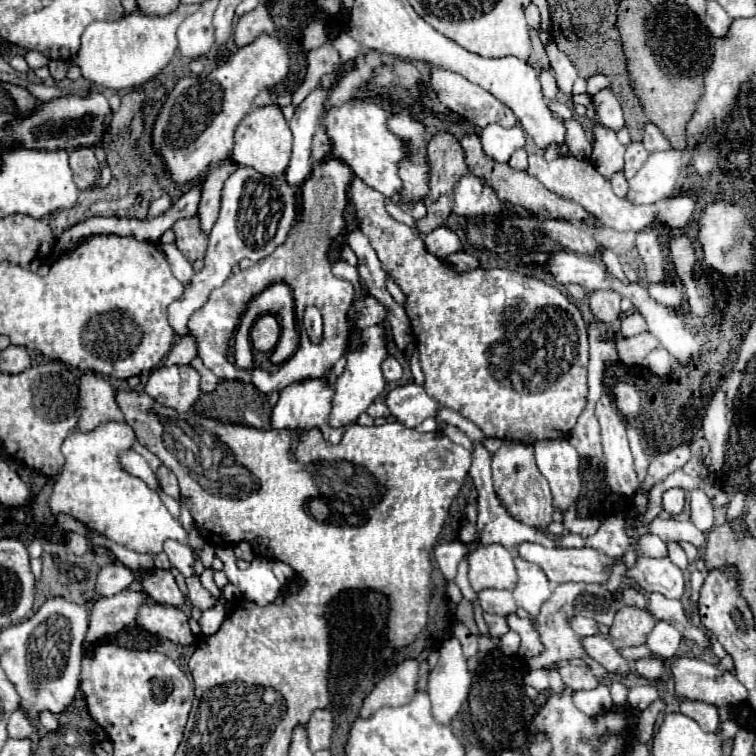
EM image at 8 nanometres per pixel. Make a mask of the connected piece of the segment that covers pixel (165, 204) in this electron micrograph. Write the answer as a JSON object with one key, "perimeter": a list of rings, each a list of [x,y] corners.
{"perimeter":[[[162,195],[160,199],[156,199],[156,201],[152,201],[152,207],[148,209],[148,215],[146,215],[146,219],[156,219],[158,215],[162,215],[164,211],[168,211],[170,209],[170,199],[168,199],[168,195]]]}

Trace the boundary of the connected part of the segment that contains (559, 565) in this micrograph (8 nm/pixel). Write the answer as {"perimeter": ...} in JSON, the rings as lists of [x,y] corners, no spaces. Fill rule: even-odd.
{"perimeter":[[[520,543],[516,547],[518,555],[522,555],[522,559],[532,561],[536,565],[540,565],[540,569],[546,573],[548,581],[554,585],[562,585],[562,583],[596,583],[596,585],[604,585],[610,579],[612,569],[622,563],[622,557],[610,557],[600,549],[592,549],[592,547],[582,547],[582,549],[546,549],[542,545],[536,543]]]}

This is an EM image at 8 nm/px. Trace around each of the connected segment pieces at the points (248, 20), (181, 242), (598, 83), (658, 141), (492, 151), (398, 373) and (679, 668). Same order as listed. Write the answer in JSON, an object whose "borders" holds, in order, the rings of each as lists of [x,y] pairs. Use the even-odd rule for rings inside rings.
{"borders":[[[[260,5],[258,9],[254,9],[252,13],[240,17],[236,21],[236,29],[234,29],[234,45],[240,49],[240,47],[246,47],[250,43],[254,43],[260,35],[270,35],[274,37],[276,35],[276,27],[266,11],[264,5]]],[[[190,217],[190,219],[178,219],[174,223],[174,233],[176,233],[176,247],[182,251],[182,255],[188,261],[202,259],[206,253],[208,245],[208,235],[200,229],[200,219]]],[[[594,75],[594,77],[588,79],[588,95],[594,95],[594,93],[598,93],[600,89],[608,87],[608,85],[610,85],[610,83],[608,83],[608,79],[606,79],[604,75]]],[[[646,123],[644,129],[644,147],[652,153],[652,151],[664,151],[666,147],[670,147],[670,141],[662,135],[662,131],[654,125],[654,123]]],[[[496,123],[488,125],[482,131],[480,139],[482,139],[484,153],[500,163],[506,163],[512,157],[512,153],[516,149],[524,147],[524,143],[526,143],[526,135],[524,135],[524,129],[520,125],[514,125],[510,129],[496,125]]],[[[388,355],[388,357],[384,359],[384,363],[382,363],[382,373],[384,373],[386,381],[398,381],[398,379],[402,377],[402,365],[398,363],[396,357]]],[[[680,657],[680,659],[672,659],[668,661],[670,669],[672,669],[672,677],[676,681],[676,693],[680,697],[686,697],[690,701],[704,701],[710,705],[742,705],[748,701],[748,691],[746,687],[736,679],[736,675],[732,671],[722,671],[716,665],[704,663],[702,659],[688,659],[688,657]]]]}

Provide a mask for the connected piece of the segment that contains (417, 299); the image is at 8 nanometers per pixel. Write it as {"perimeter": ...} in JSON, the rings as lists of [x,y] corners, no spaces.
{"perimeter":[[[354,177],[350,183],[350,199],[354,203],[356,215],[360,219],[360,229],[362,233],[368,237],[368,241],[372,243],[378,259],[382,261],[386,273],[390,273],[390,277],[400,285],[402,293],[406,295],[406,315],[410,319],[412,325],[412,333],[418,341],[418,351],[420,351],[420,365],[426,377],[426,393],[434,399],[438,399],[442,405],[460,411],[466,419],[470,419],[472,423],[476,423],[482,433],[486,437],[496,437],[496,439],[516,439],[516,441],[524,441],[524,443],[536,443],[536,441],[544,441],[544,439],[564,439],[568,437],[568,433],[572,431],[572,427],[576,425],[578,415],[586,409],[586,395],[588,395],[588,385],[586,385],[586,367],[588,367],[588,335],[586,335],[586,325],[584,319],[578,311],[576,305],[572,305],[568,301],[566,295],[562,295],[558,289],[554,289],[552,285],[534,279],[534,277],[526,277],[520,273],[514,273],[510,269],[474,269],[474,271],[466,271],[466,273],[454,273],[450,271],[450,267],[442,261],[438,261],[438,257],[430,255],[424,249],[422,237],[416,235],[408,225],[398,223],[396,219],[390,217],[390,213],[384,207],[384,199],[382,195],[378,195],[378,191],[366,187],[366,183],[362,183],[362,179]]]}

